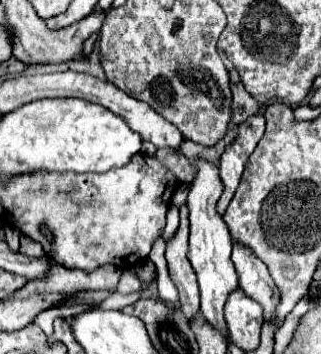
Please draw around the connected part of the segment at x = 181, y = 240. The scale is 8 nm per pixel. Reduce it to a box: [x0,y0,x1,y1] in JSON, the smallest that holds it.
[165,205,199,319]

